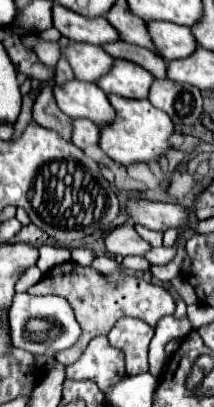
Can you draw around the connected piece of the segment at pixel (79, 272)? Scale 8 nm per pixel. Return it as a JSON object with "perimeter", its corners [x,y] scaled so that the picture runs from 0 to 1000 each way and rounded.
{"perimeter":[[[299,644],[299,649],[271,649],[252,654],[224,673],[206,673],[206,683],[159,698],[140,713],[140,722],[262,722],[262,727],[290,727],[327,742],[327,752],[346,757],[346,771],[383,801],[383,821],[364,830],[364,840],[318,855],[318,860],[290,860],[262,870],[262,885],[299,899],[318,894],[346,894],[402,845],[458,826],[458,821],[505,821],[514,811],[542,796],[551,781],[570,776],[617,776],[617,781],[654,781],[673,786],[682,796],[701,801],[729,801],[738,786],[757,776],[785,776],[785,771],[813,771],[822,762],[822,747],[813,747],[813,732],[804,722],[766,708],[766,703],[729,703],[729,698],[701,698],[701,693],[673,693],[664,683],[636,683],[636,678],[589,678],[579,693],[561,698],[514,698],[495,688],[495,678],[477,678],[467,668],[449,668],[439,658],[421,654],[374,654],[374,649],[346,649],[346,644]]]}

